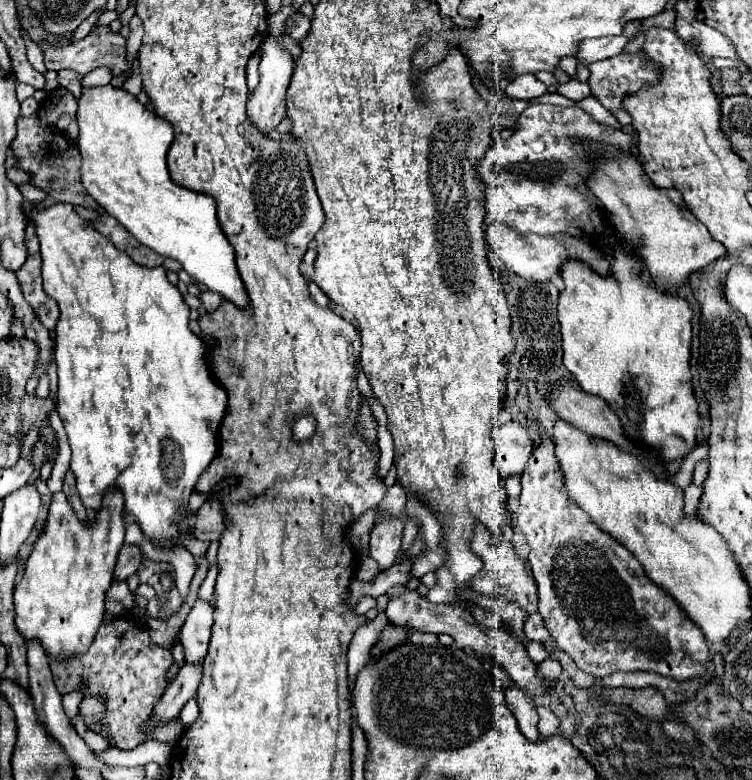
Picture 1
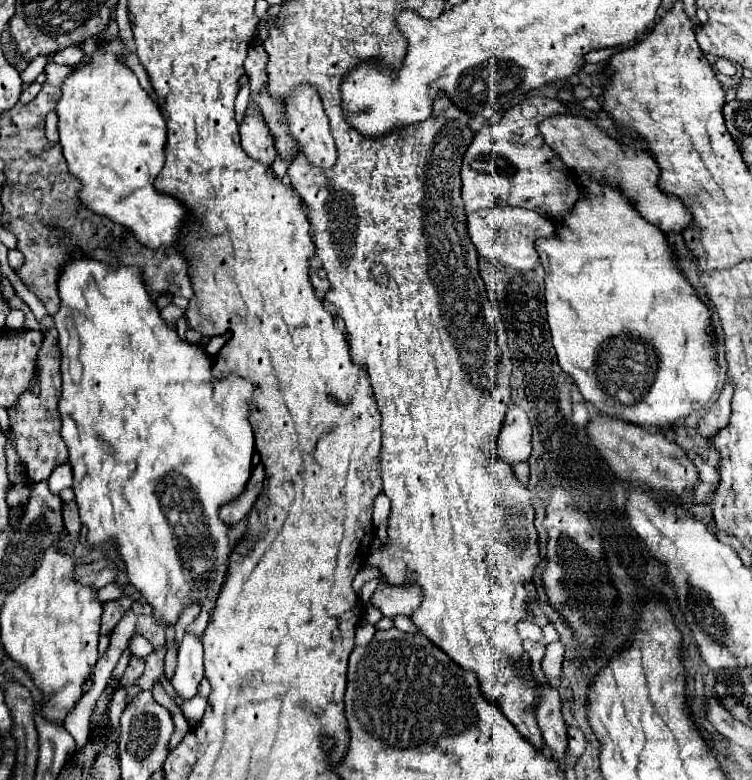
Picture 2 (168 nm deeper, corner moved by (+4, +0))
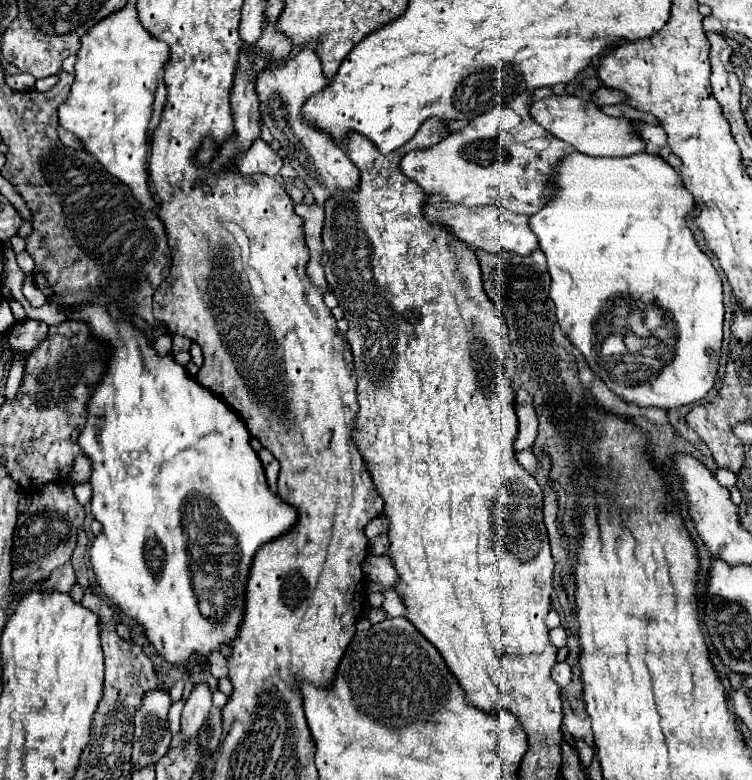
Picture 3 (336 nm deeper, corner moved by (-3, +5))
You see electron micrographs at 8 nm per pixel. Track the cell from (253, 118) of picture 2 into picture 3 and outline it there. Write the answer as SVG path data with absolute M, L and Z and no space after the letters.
M261 138L255 140L255 144L237 160L237 170L241 176L253 176L253 174L265 174L265 176L277 176L283 166L281 156L265 144Z

